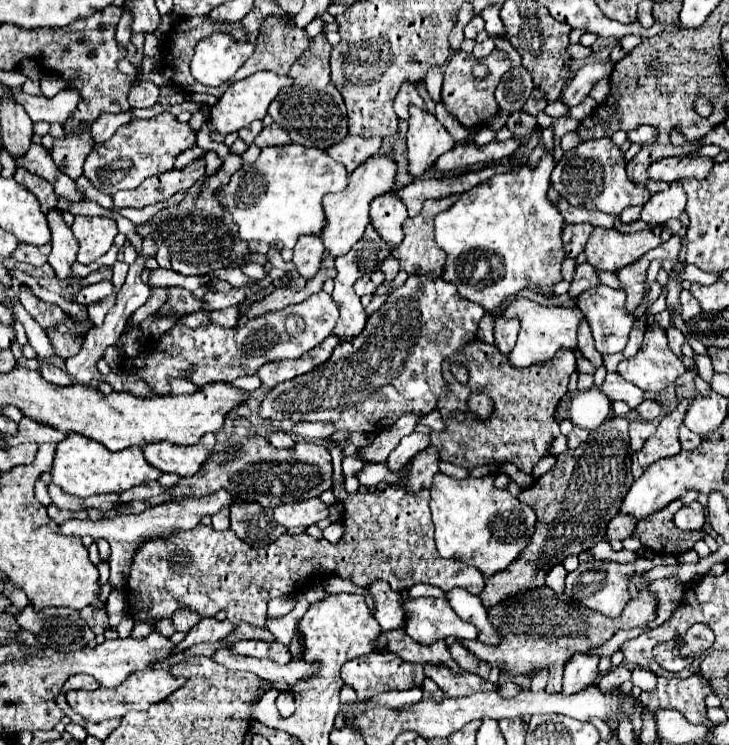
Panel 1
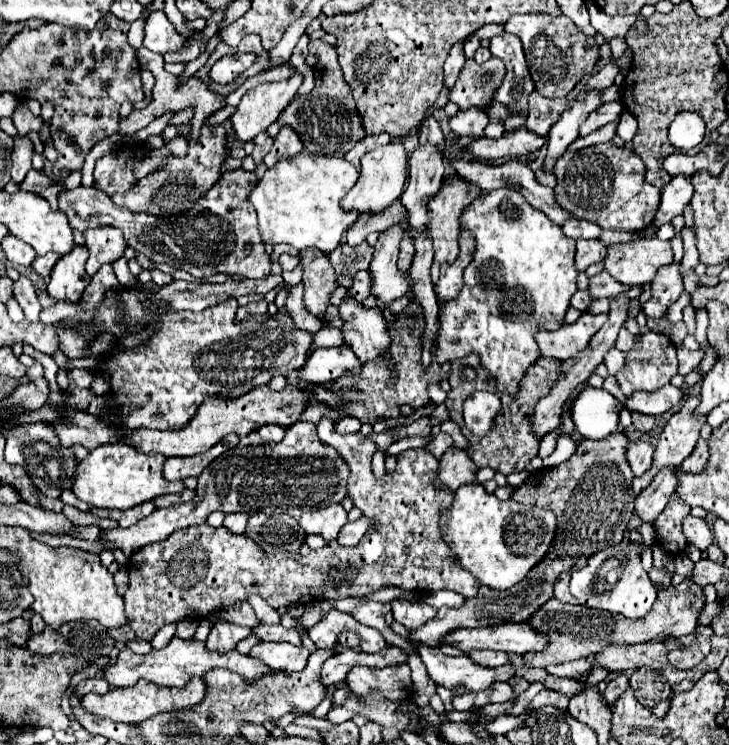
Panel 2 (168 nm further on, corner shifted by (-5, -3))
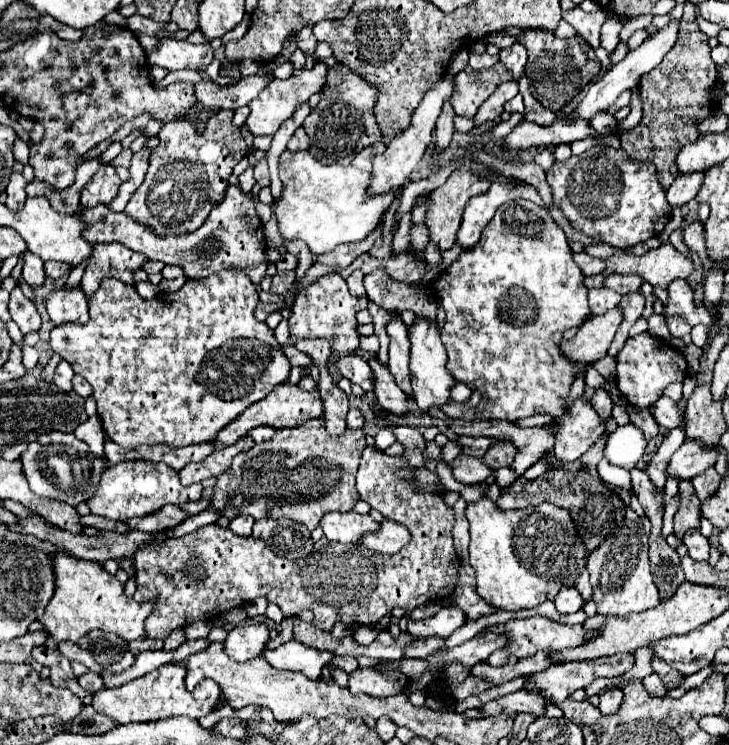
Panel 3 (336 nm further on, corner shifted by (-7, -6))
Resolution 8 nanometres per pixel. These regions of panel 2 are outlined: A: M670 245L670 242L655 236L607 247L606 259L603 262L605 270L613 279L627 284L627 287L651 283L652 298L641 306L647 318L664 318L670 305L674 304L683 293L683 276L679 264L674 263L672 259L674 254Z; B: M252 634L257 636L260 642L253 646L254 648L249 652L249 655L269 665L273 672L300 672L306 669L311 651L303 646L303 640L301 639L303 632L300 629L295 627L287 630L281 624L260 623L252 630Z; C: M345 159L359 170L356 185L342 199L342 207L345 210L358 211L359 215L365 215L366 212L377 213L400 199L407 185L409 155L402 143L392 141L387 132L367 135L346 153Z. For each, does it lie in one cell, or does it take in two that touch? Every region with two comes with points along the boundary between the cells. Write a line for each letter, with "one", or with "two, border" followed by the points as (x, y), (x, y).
A: two, border (673, 263), (661, 267), (653, 275), (651, 282)
B: two, border (260, 641), (278, 641), (298, 646), (302, 645)
C: two, border (392, 141), (368, 151), (360, 159), (359, 171)

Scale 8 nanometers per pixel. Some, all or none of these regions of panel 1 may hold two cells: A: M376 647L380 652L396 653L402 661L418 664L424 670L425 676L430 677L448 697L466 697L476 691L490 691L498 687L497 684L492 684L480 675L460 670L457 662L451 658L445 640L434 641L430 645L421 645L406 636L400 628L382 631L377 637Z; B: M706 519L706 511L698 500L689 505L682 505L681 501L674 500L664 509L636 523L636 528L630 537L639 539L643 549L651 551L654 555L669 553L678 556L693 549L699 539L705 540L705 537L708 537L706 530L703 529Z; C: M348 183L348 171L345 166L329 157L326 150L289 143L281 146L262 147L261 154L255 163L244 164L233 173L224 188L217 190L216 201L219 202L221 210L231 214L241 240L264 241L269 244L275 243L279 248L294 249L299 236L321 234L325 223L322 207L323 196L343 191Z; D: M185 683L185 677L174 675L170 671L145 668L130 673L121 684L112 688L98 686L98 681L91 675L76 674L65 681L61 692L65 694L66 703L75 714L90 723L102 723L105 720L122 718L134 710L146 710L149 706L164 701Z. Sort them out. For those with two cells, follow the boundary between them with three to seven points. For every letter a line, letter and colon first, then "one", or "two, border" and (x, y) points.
A: two, border (421, 667), (425, 663), (443, 663), (454, 671), (460, 671)
B: two, border (682, 505), (674, 513), (673, 522), (679, 528), (685, 530), (697, 531), (702, 528)
C: one
D: two, border (98, 688), (71, 689), (65, 694)

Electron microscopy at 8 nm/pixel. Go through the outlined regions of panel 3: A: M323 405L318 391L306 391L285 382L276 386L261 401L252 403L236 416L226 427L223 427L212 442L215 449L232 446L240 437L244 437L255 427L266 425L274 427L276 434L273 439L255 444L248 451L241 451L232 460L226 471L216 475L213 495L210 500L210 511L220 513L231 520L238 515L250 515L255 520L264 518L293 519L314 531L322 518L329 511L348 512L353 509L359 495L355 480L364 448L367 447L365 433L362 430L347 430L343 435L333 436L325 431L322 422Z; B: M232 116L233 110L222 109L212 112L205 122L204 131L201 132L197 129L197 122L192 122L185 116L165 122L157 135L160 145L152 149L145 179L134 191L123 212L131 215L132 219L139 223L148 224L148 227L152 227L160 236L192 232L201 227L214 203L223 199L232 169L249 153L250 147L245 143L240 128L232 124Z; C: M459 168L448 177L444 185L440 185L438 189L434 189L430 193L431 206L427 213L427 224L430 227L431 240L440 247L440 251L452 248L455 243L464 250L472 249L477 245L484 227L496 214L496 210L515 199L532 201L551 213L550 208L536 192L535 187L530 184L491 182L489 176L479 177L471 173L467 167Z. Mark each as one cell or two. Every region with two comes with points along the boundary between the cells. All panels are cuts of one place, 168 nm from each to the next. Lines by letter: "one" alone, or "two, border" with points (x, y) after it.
A: two, border (320, 418), (314, 417), (297, 426), (276, 430)
B: one
C: two, border (491, 182), (484, 192), (474, 195), (465, 204), (455, 242)

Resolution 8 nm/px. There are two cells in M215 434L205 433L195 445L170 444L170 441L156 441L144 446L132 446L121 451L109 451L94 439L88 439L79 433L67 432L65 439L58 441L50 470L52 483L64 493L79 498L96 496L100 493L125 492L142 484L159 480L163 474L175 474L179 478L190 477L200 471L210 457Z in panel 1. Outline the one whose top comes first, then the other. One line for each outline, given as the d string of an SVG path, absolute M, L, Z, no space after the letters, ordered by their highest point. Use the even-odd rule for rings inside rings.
M67 432L65 439L57 442L50 474L52 483L64 493L79 498L100 493L119 494L127 489L159 480L163 475L160 469L153 468L153 465L147 462L142 446L109 451L98 441L73 432Z
M205 433L195 445L170 444L170 441L156 441L142 446L145 459L160 469L163 474L175 474L179 478L190 477L200 471L202 465L210 457L214 445L215 434Z

